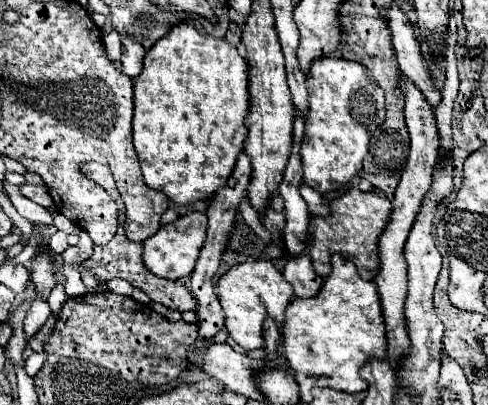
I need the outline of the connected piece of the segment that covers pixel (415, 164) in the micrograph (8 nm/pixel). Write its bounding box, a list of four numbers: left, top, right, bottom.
[374,77,440,367]

